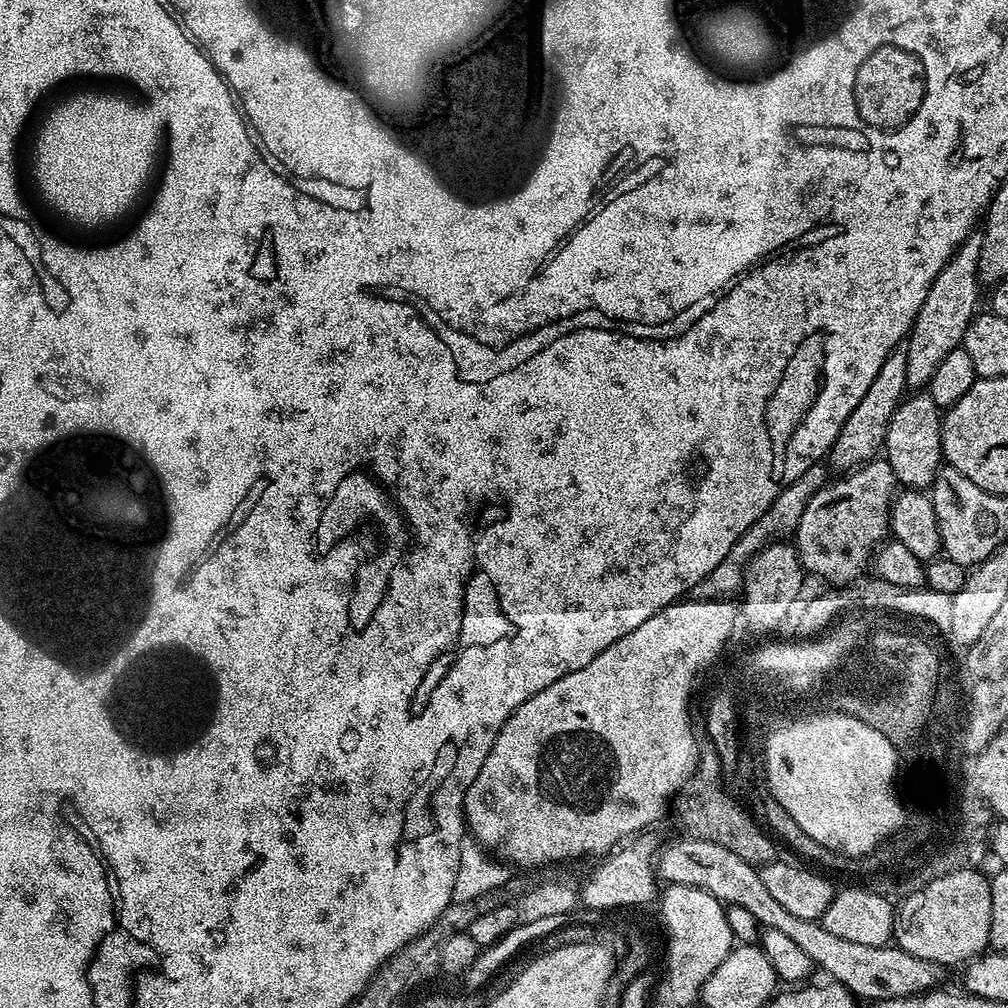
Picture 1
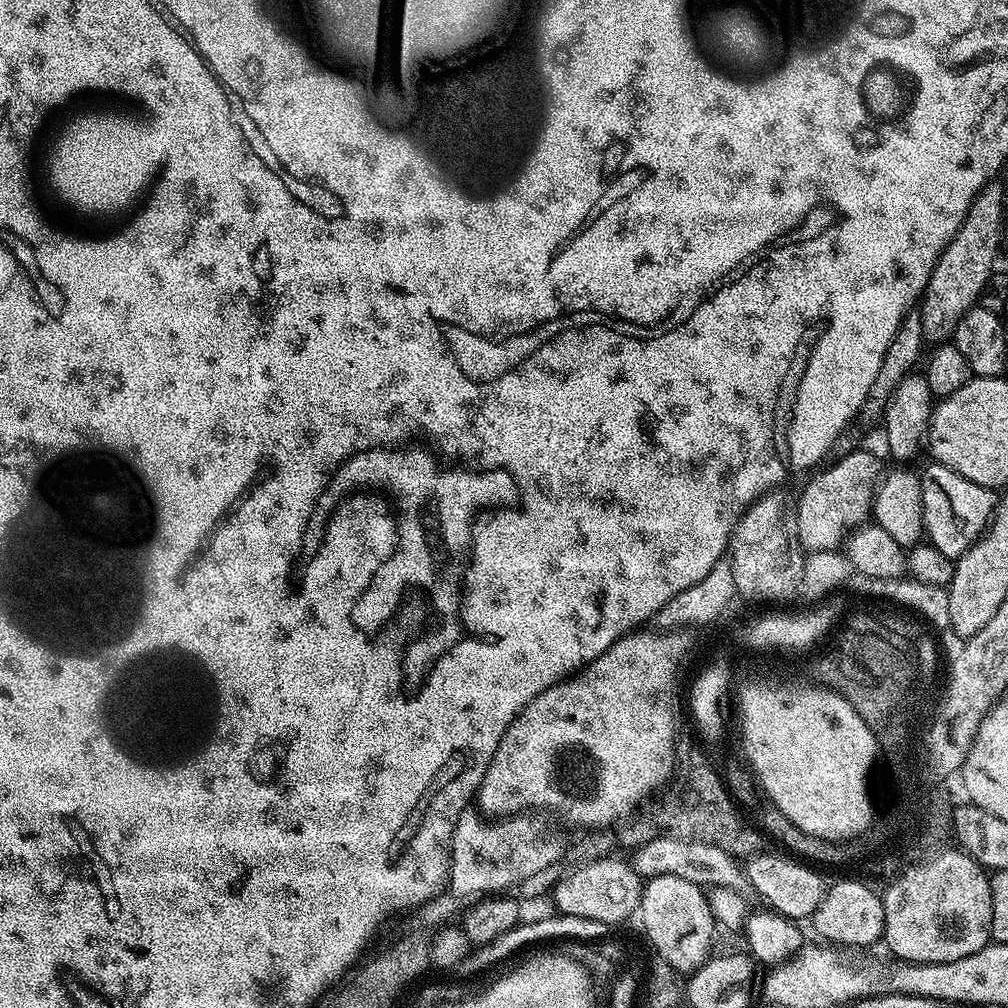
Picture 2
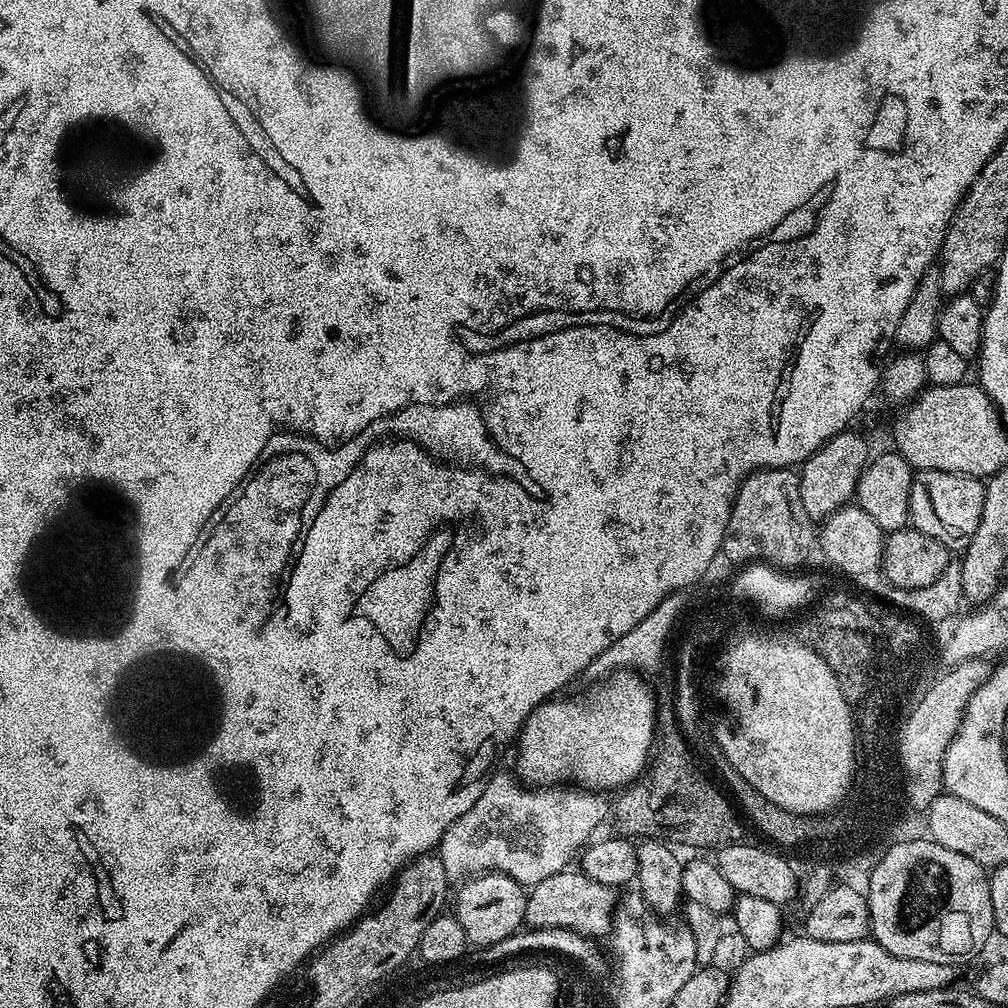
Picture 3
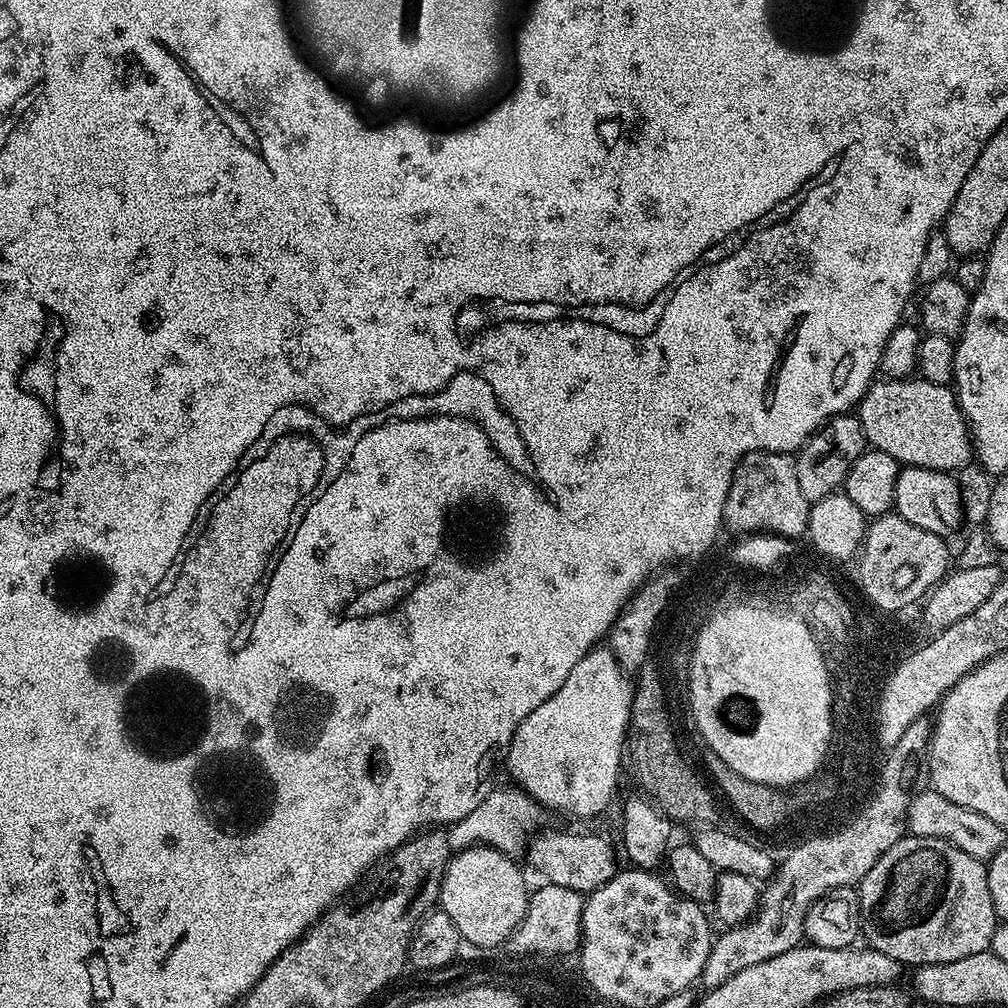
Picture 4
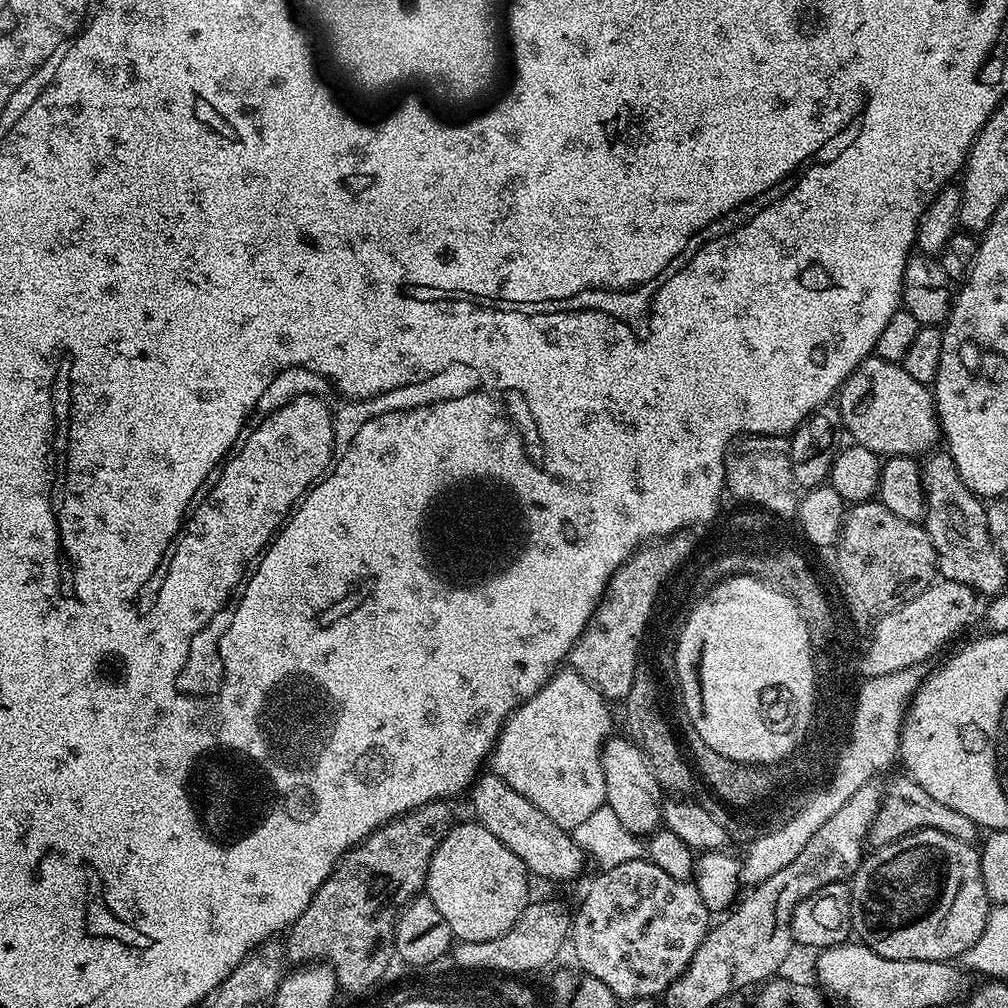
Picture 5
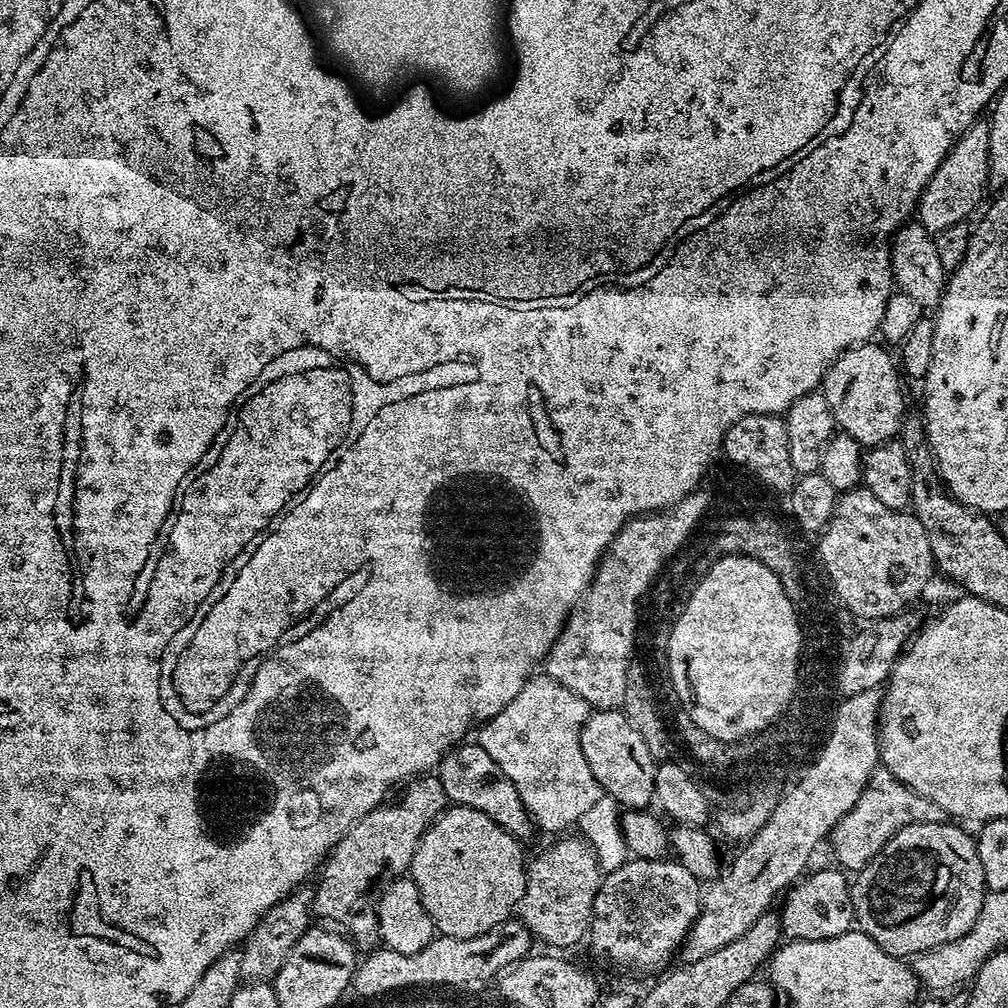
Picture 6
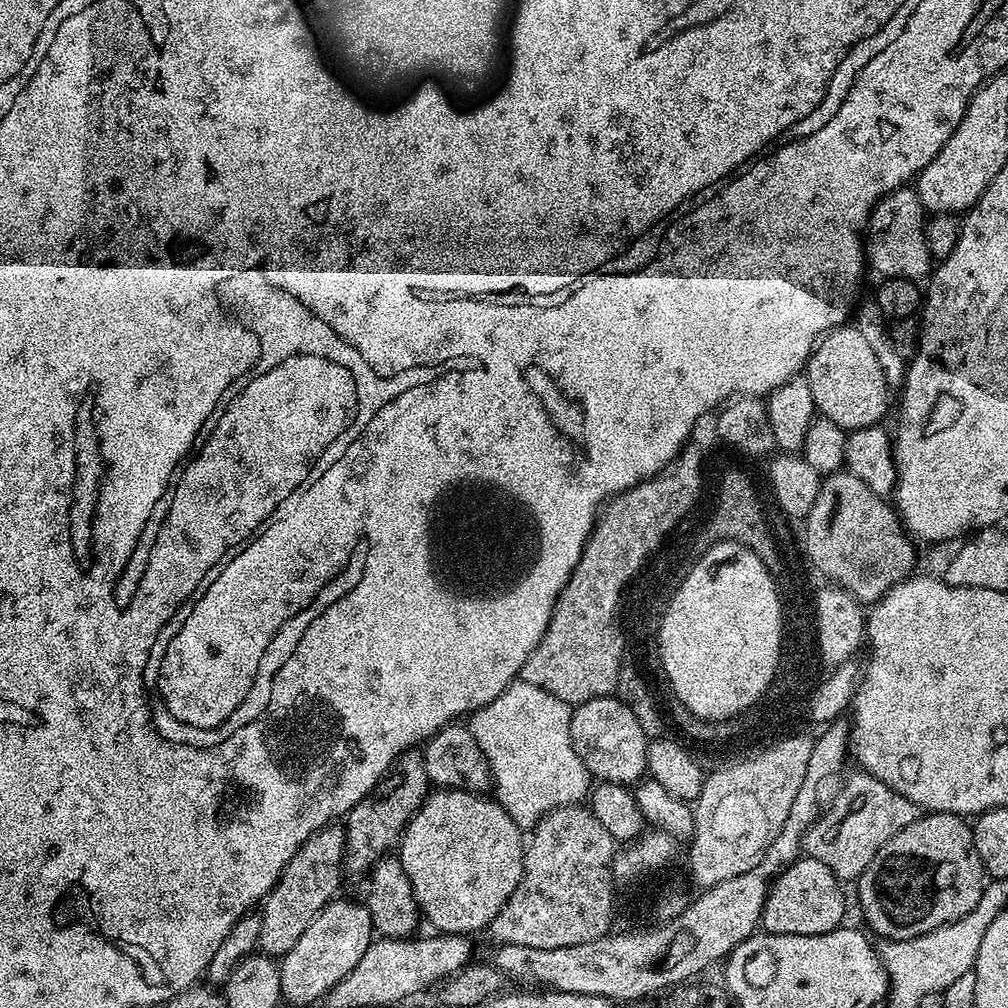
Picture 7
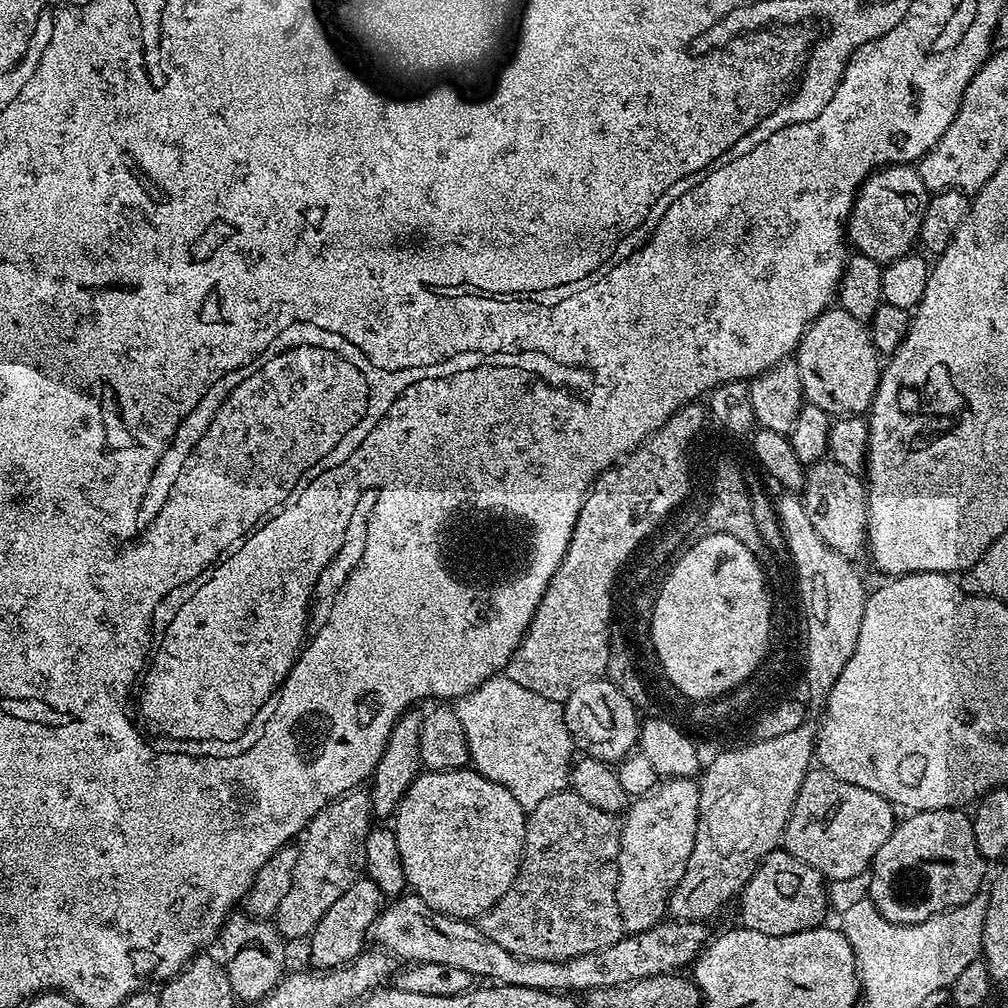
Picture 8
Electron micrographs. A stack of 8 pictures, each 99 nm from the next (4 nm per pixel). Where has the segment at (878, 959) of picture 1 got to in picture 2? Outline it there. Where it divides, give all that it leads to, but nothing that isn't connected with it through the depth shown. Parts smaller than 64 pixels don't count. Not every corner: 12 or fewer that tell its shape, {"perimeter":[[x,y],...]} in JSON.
{"perimeter":[[678,838],[631,853],[642,878],[674,874],[707,890],[743,889],[737,857]]}

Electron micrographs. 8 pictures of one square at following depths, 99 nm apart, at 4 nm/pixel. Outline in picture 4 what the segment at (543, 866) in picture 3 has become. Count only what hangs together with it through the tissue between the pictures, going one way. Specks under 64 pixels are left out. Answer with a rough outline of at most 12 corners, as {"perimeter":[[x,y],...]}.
{"perimeter":[[493,787],[447,829],[448,844],[516,858],[545,809],[519,787]]}

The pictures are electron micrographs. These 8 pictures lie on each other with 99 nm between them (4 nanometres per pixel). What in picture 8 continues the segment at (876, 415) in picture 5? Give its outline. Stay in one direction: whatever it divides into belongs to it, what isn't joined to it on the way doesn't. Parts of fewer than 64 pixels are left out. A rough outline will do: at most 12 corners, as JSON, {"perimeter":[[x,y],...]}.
{"perimeter":[[830,306],[794,359],[807,403],[871,409],[882,357],[865,321]]}

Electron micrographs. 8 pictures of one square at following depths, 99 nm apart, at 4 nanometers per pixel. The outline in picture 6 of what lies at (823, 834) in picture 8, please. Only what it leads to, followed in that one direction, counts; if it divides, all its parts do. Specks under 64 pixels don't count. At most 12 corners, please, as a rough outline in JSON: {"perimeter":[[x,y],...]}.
{"perimeter":[[877,766],[831,830],[835,863],[861,872],[886,842],[948,812]]}

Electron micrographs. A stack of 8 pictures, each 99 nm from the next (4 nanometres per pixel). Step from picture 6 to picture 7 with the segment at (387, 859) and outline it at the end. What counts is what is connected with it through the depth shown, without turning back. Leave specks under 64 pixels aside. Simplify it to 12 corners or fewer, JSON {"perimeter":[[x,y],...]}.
{"perimeter":[[404,752],[348,812],[346,864],[371,869],[430,794]]}

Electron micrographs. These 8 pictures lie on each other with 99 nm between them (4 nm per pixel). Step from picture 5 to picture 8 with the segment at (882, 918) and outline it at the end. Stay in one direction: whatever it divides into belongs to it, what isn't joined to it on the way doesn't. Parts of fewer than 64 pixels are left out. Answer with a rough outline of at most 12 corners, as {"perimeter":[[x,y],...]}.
{"perimeter":[[967,811],[905,817],[866,896],[917,924],[975,898],[986,862]]}

